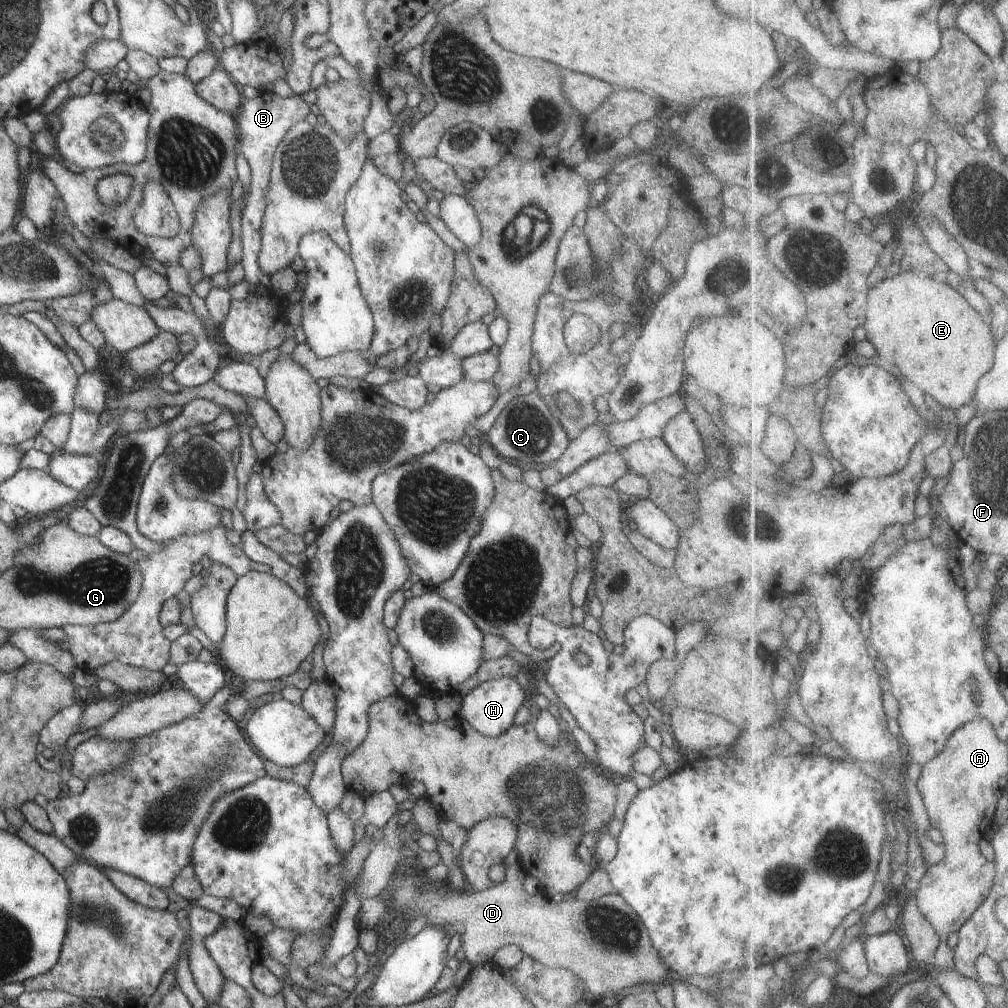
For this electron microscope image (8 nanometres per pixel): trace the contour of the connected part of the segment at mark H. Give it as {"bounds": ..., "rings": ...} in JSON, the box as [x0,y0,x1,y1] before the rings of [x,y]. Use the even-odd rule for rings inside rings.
{"bounds":[459,676,526,737],"rings":[[[500,676],[487,682],[482,682],[474,690],[468,692],[462,701],[459,714],[461,720],[466,720],[472,728],[482,732],[483,736],[496,737],[508,730],[520,709],[525,705],[526,694],[516,678]]]}

